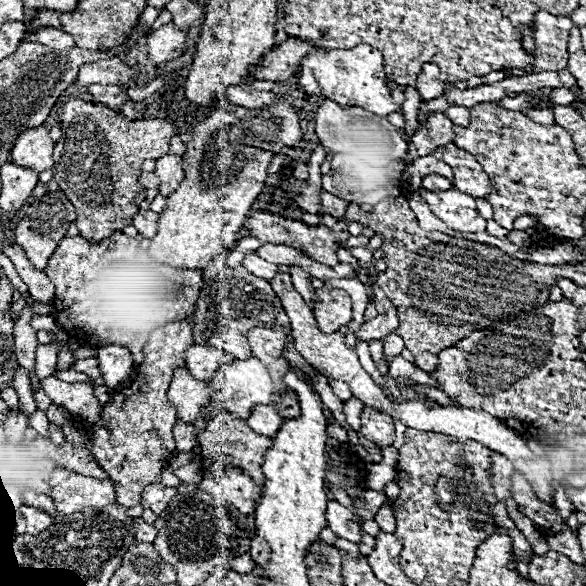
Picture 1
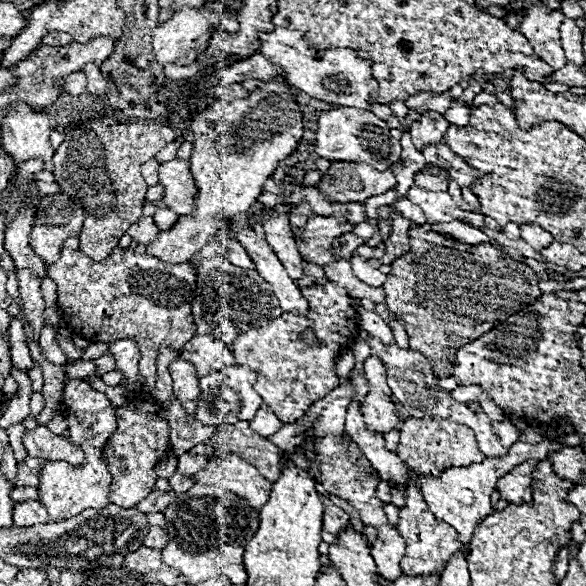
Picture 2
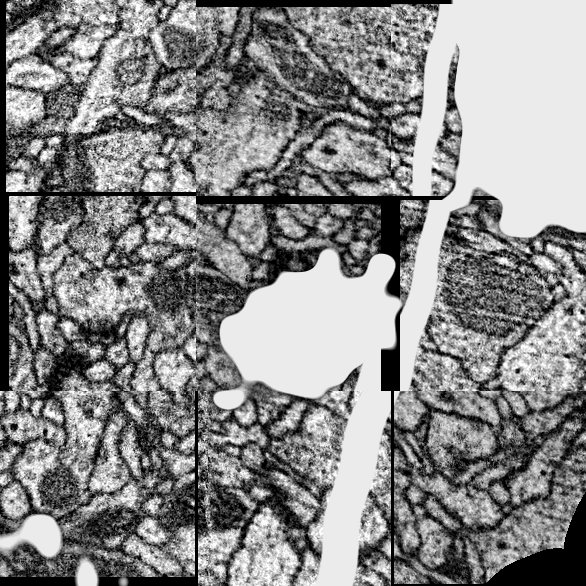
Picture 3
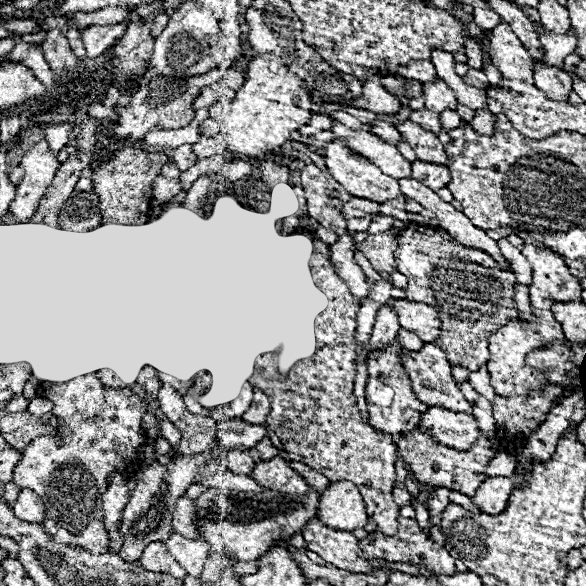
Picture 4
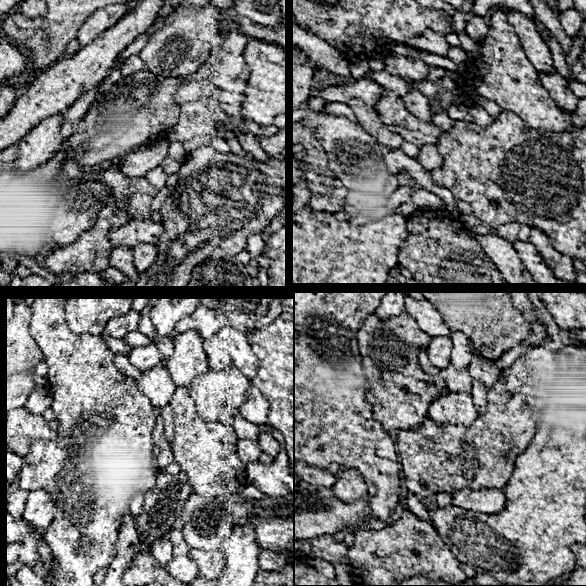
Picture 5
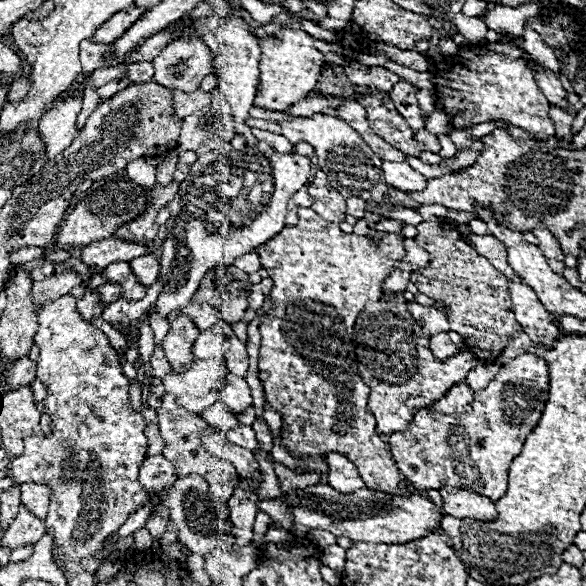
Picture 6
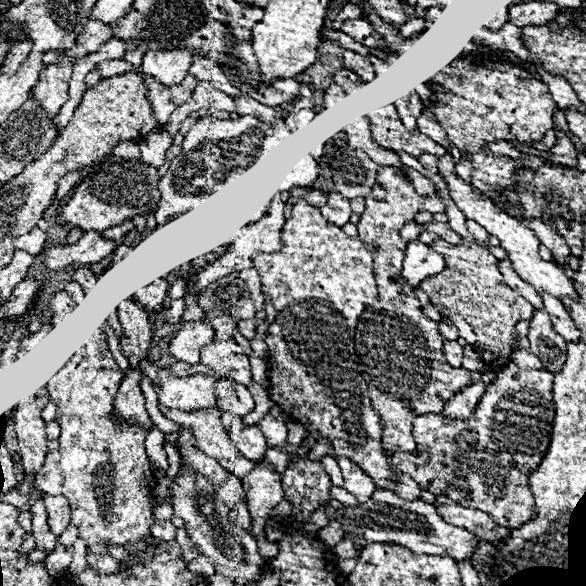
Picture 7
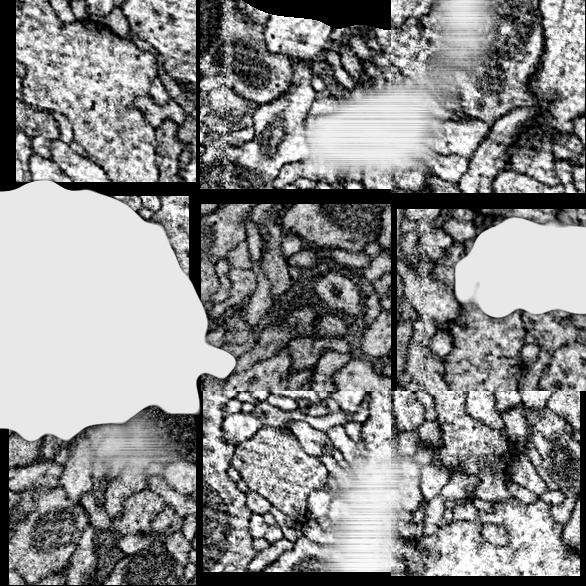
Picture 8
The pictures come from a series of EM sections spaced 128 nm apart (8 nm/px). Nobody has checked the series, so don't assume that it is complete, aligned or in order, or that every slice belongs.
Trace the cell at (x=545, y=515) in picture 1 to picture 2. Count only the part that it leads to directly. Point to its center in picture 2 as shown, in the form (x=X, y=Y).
(x=517, y=486)

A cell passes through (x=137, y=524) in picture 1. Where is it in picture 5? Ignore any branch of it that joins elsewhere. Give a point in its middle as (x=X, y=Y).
(x=211, y=563)

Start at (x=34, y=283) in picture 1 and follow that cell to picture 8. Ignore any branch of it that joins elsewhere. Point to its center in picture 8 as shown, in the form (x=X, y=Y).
(x=77, y=479)

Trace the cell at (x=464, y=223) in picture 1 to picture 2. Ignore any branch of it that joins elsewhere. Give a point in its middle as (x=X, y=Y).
(x=440, y=208)

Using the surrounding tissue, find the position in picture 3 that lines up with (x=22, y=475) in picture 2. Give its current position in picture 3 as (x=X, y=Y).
(x=12, y=465)

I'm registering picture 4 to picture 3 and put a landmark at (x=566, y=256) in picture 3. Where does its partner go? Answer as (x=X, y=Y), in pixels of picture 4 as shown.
(x=540, y=249)

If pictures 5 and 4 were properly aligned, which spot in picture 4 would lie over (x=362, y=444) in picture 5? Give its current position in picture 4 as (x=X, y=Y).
(x=360, y=445)

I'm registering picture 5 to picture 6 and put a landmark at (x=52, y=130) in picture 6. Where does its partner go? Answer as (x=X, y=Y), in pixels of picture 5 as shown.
(x=43, y=123)

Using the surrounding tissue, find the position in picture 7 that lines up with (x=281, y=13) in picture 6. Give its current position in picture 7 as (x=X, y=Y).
(x=273, y=4)

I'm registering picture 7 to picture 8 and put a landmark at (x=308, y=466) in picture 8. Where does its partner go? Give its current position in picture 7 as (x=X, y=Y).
(x=505, y=294)

